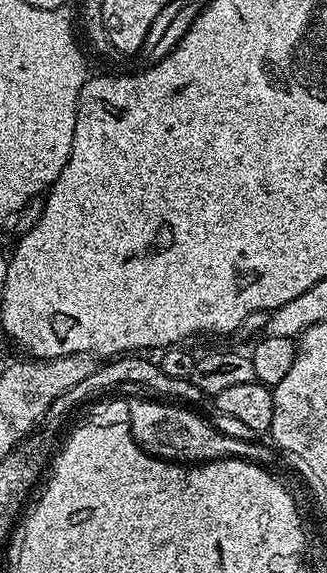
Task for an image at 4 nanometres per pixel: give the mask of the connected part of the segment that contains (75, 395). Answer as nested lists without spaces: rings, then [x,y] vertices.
[[[131,352],[121,356],[111,357],[106,362],[95,367],[92,376],[87,376],[85,380],[80,380],[80,384],[75,384],[73,388],[68,388],[68,392],[64,392],[64,396],[56,396],[56,400],[52,404],[49,417],[62,418],[69,412],[73,406],[78,406],[81,402],[90,402],[93,398],[102,398],[105,394],[110,394],[113,390],[118,390],[121,386],[143,386],[146,391],[154,396],[161,396],[166,400],[173,400],[178,404],[198,404],[194,402],[203,401],[204,396],[200,392],[200,388],[196,388],[196,384],[192,384],[189,378],[184,380],[176,380],[173,376],[168,376],[158,367],[157,361],[151,360],[149,357],[139,356],[137,353]]]

